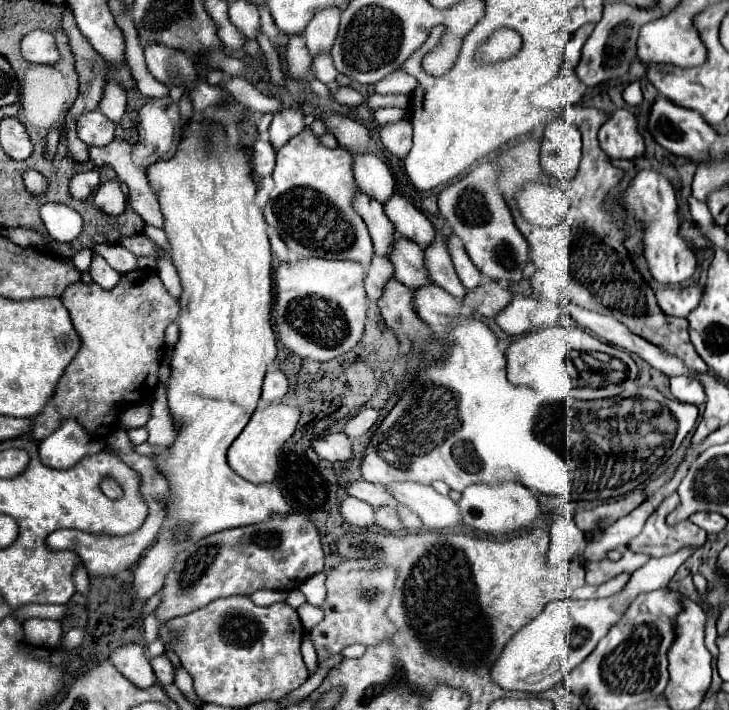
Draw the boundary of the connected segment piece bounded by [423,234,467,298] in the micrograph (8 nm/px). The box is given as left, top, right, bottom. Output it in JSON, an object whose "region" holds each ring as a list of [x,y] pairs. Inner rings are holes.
{"region":[[[437,234],[429,246],[423,246],[423,254],[425,254],[425,268],[429,274],[429,280],[433,280],[433,284],[445,288],[455,298],[463,298],[467,290],[457,280],[451,256],[447,252],[447,244],[441,234]]]}

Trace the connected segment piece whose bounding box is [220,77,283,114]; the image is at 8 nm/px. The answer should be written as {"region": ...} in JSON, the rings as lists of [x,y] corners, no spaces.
{"region":[[[232,77],[220,84],[240,104],[252,112],[275,114],[283,110],[283,104],[275,97],[262,94],[256,87],[245,78]]]}

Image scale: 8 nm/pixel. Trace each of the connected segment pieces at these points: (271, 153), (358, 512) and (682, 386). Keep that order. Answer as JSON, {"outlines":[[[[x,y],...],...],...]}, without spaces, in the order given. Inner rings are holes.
{"outlines":[[[[255,140],[251,148],[251,166],[253,174],[259,178],[265,178],[275,168],[275,150],[267,140]]],[[[343,496],[339,510],[341,510],[343,520],[349,522],[349,524],[355,524],[355,526],[371,526],[371,524],[375,524],[373,506],[369,506],[367,502],[361,502],[357,498]]],[[[681,376],[671,378],[671,392],[679,402],[685,402],[685,404],[701,406],[705,402],[701,384],[695,380],[689,380],[689,378],[681,378]]]]}

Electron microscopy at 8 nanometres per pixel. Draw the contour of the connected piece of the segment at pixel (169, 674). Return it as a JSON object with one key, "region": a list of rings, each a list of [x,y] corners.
{"region":[[[165,654],[149,658],[149,664],[151,664],[151,668],[153,668],[159,684],[173,684],[173,678],[175,678],[173,664],[169,662],[169,658]]]}

